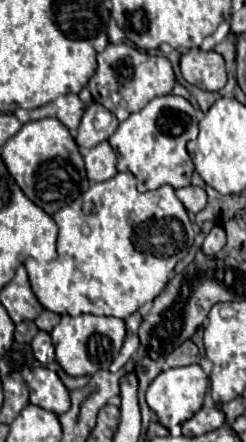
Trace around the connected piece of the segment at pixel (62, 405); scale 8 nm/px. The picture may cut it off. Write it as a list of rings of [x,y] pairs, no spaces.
[[[40,366],[34,370],[34,380],[28,384],[30,404],[36,404],[48,412],[64,414],[70,408],[70,392],[56,376],[56,372]]]

